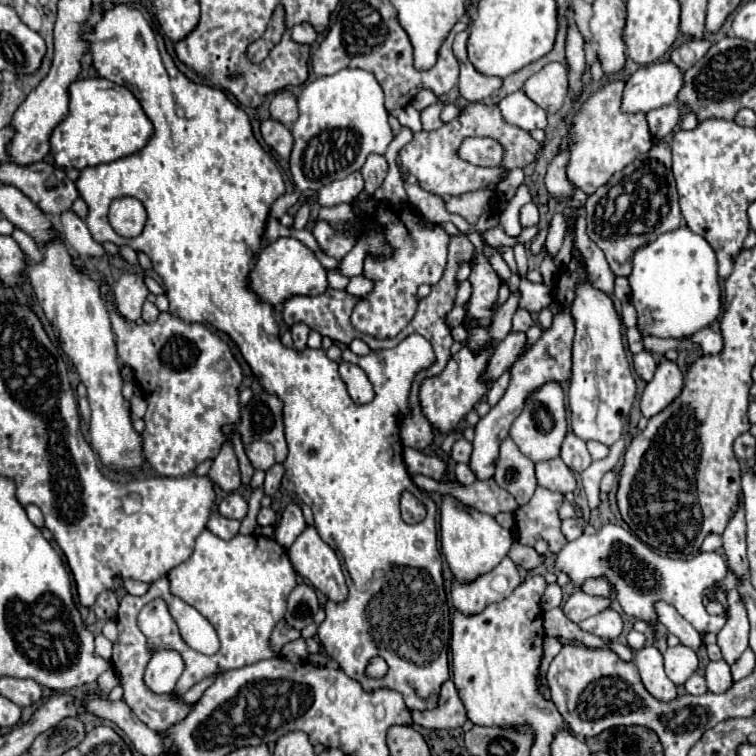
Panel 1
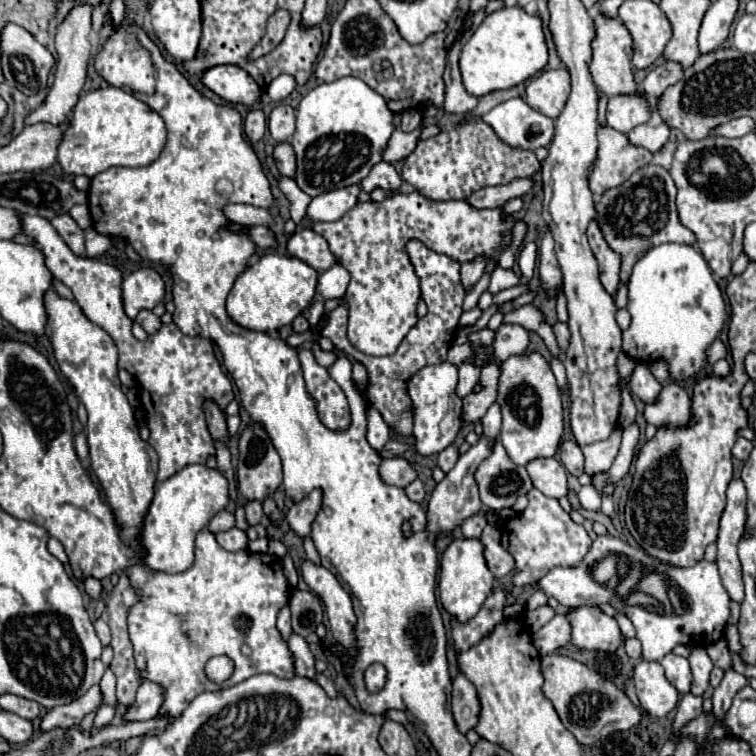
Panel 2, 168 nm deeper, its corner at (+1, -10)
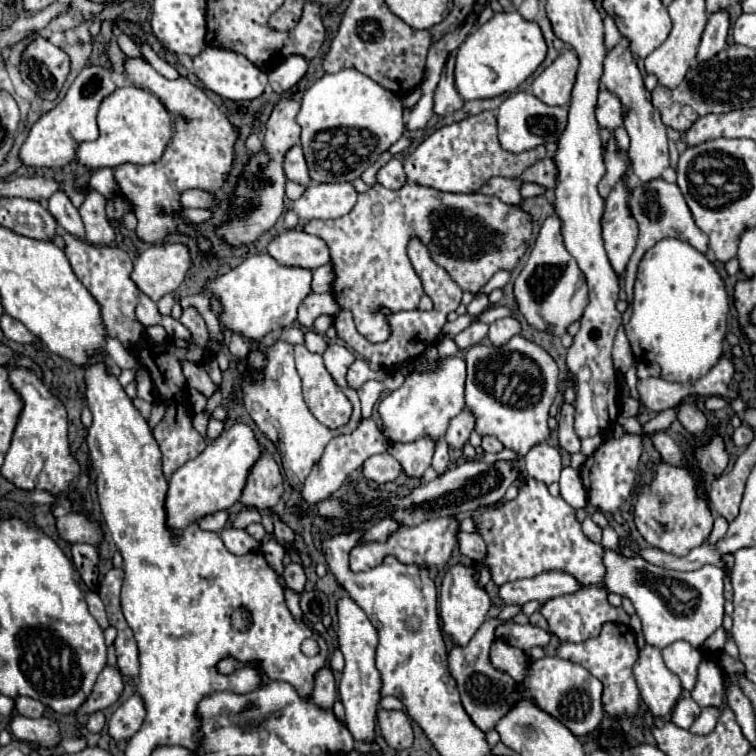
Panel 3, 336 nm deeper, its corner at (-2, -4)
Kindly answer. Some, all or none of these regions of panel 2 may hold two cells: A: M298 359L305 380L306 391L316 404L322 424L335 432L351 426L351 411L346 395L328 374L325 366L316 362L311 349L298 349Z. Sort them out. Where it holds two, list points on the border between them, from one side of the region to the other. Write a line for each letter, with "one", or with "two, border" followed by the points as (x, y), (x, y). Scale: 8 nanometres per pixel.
A: one

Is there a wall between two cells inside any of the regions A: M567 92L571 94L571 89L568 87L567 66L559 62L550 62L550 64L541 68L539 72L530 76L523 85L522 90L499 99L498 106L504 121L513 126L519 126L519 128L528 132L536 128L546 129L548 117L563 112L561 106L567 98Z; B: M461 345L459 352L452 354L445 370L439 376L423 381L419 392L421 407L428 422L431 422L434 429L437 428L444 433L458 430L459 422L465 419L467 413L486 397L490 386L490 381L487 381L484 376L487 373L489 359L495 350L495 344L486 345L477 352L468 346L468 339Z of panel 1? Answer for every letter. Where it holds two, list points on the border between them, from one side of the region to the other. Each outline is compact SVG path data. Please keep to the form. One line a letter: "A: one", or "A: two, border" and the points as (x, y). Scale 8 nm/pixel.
A: two, border (521, 91), (535, 102), (548, 116)
B: one

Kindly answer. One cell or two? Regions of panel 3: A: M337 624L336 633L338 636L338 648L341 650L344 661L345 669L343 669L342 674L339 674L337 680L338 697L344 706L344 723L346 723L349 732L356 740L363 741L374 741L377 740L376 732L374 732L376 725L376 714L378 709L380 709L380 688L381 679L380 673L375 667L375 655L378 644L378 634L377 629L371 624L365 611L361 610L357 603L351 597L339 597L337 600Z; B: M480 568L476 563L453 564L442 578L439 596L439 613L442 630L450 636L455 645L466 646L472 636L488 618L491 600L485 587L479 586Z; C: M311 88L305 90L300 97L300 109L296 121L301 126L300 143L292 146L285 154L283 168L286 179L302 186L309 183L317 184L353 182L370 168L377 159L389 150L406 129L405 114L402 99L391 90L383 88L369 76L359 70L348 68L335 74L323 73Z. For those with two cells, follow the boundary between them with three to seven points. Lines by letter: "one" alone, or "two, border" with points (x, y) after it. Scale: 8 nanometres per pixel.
A: one
B: one
C: two, border (300, 143), (307, 166), (307, 173), (312, 181)

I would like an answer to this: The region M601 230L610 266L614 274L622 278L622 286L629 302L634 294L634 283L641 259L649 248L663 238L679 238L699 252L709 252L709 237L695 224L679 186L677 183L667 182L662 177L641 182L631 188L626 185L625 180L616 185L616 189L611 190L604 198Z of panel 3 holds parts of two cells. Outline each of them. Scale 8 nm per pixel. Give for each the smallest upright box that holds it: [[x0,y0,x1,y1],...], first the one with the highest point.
[[622,177,709,302],[601,181,638,278]]

